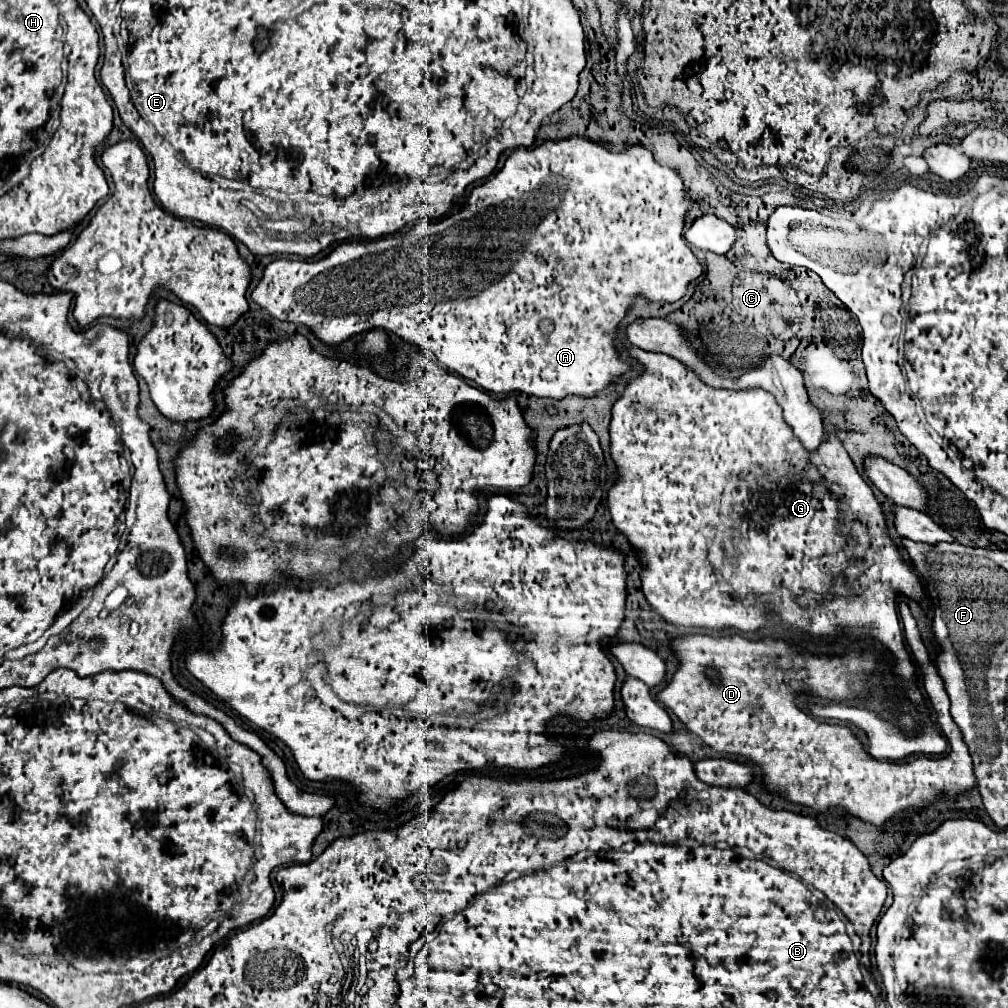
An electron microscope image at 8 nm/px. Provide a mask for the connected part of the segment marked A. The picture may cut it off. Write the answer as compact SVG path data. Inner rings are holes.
M587 137L547 141L539 147L520 147L507 157L504 167L499 172L472 190L466 204L469 215L461 221L448 221L448 217L437 223L421 221L405 233L397 233L377 241L341 243L329 255L313 261L275 259L269 265L265 265L263 275L251 293L251 299L263 309L267 309L275 319L307 325L315 333L315 337L319 337L327 345L339 345L349 335L379 327L385 329L387 333L399 335L403 341L415 343L421 351L433 353L439 359L439 363L445 365L449 371L475 381L481 389L489 393L521 391L537 397L563 399L567 395L591 395L591 393L595 395L605 385L609 385L615 375L621 375L629 369L625 363L619 361L613 349L615 347L613 339L615 339L615 329L621 323L627 309L633 305L635 295L643 295L649 301L671 303L681 299L687 291L687 285L703 273L701 263L697 261L687 241L683 239L683 219L685 213L689 211L689 201L683 189L683 181L677 171L659 165L653 159L651 151L647 151L645 147L629 147L621 153L609 153L603 145L597 145ZM545 319L553 323L551 333L543 333L539 327L539 323Z

